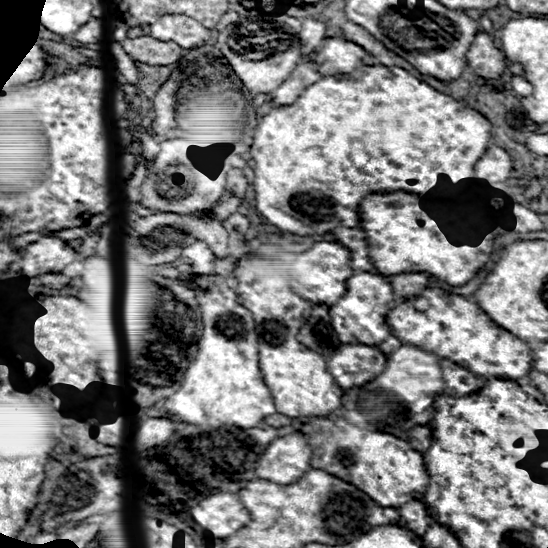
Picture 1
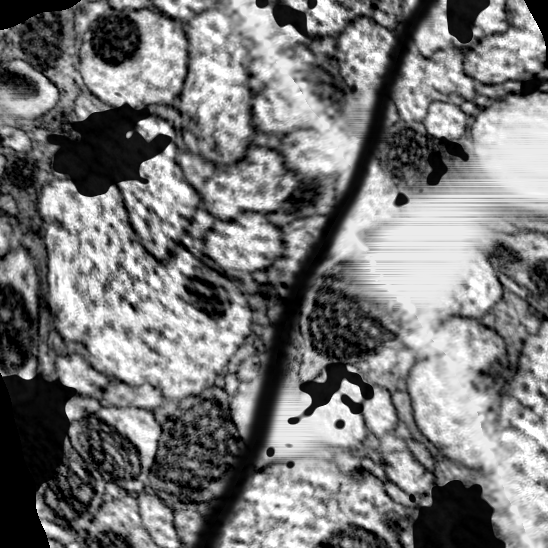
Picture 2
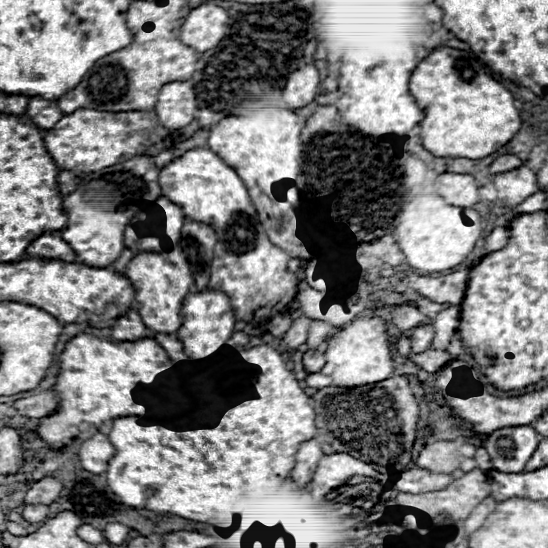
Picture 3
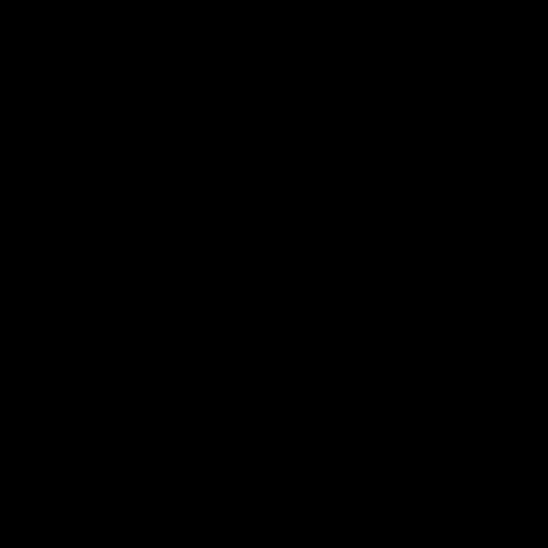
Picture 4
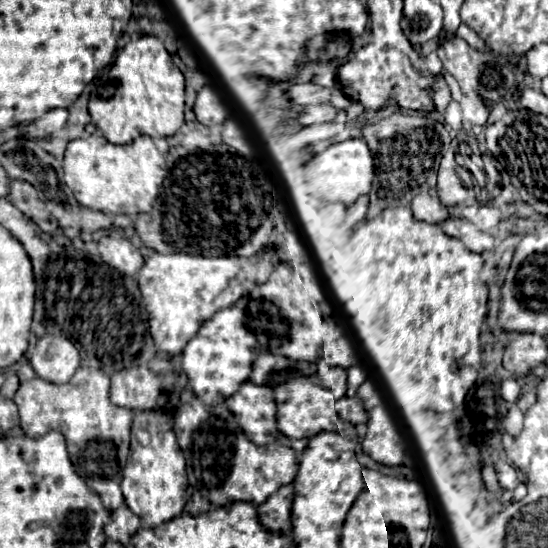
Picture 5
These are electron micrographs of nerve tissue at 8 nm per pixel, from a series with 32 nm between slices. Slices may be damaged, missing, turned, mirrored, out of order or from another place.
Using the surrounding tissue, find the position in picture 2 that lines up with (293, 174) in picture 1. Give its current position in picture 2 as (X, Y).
(201, 334)

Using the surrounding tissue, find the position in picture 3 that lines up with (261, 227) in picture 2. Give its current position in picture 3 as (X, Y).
(201, 298)

